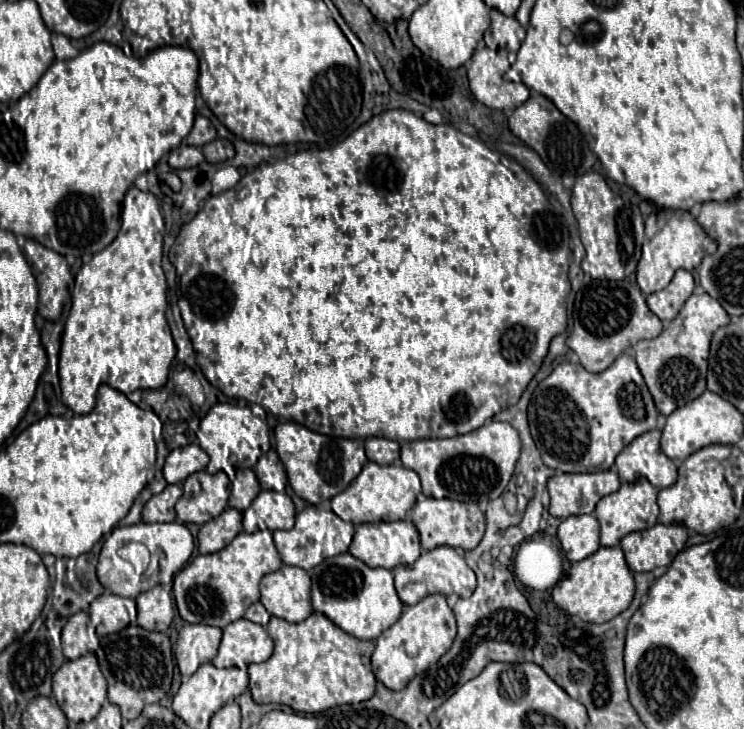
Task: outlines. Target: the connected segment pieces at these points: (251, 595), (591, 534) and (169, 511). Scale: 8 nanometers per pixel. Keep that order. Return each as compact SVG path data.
M271 531L239 533L225 549L211 555L197 555L183 567L173 581L173 595L181 619L187 623L203 623L213 627L227 627L243 617L245 609L259 601L259 581L263 575L277 571L283 565Z
M571 515L559 525L559 541L569 561L581 561L593 555L599 545L599 523L595 515Z
M167 485L161 493L153 495L143 507L143 521L145 523L159 523L159 521L173 521L175 519L175 503L181 497L179 485Z

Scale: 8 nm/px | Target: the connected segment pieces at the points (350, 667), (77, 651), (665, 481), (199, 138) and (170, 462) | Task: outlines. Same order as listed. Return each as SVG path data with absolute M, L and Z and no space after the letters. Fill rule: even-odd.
M311 613L301 623L289 623L279 617L271 617L269 635L275 641L273 655L259 665L249 665L249 691L255 703L279 703L289 705L299 713L321 713L345 703L361 703L375 693L375 675L371 671L371 653L375 649L373 641L363 641L347 635L323 613Z
M83 611L69 617L67 625L61 631L61 641L67 659L79 659L99 648L96 630L90 623L89 615Z
M647 431L639 437L635 437L615 459L615 465L617 465L617 473L619 473L619 479L623 481L635 481L639 477L645 477L649 479L657 489L663 489L663 487L669 487L677 481L677 465L661 451L659 447L659 437L661 437L661 431Z
M197 115L195 117L195 125L193 125L193 129L191 129L191 133L187 135L187 143L189 145L197 145L197 147L203 147L205 143L209 143L209 141L213 141L217 137L217 131L215 131L215 127L211 125L211 121L207 119L207 117L203 117L203 115Z
M187 445L169 453L163 473L167 483L181 483L191 473L205 469L207 463L209 463L209 455L199 445Z

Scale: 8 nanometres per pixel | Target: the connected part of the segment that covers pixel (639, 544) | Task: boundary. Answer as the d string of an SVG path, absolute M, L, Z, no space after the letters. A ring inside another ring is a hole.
M657 523L651 529L625 535L621 549L631 571L653 571L655 567L669 567L685 543L687 529L683 525Z

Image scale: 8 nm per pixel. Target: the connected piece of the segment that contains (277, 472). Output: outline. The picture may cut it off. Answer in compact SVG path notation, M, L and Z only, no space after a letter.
M275 449L265 453L259 463L255 465L255 475L261 483L261 489L273 489L273 491L285 491L287 473L283 463L279 461Z

